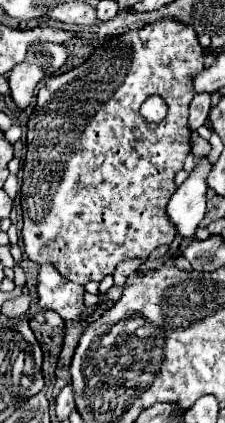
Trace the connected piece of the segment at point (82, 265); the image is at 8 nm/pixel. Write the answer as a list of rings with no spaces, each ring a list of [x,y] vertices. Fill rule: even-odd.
[[[164,19],[160,23],[128,31],[122,37],[108,39],[104,45],[100,45],[84,65],[62,73],[48,77],[40,91],[38,91],[38,101],[36,107],[30,115],[28,121],[28,153],[24,159],[24,179],[22,179],[22,191],[20,191],[20,205],[22,205],[22,239],[24,239],[24,251],[30,261],[36,265],[50,263],[60,271],[68,281],[86,285],[88,281],[102,281],[106,275],[112,275],[116,265],[122,259],[148,259],[148,255],[160,247],[160,245],[170,245],[176,237],[176,229],[172,223],[168,223],[166,215],[166,205],[168,199],[174,195],[176,185],[174,185],[174,175],[182,169],[184,159],[190,155],[190,129],[188,129],[188,105],[192,101],[192,91],[188,91],[188,75],[192,71],[200,71],[204,67],[204,49],[200,47],[194,29],[184,27],[182,23],[172,23],[172,19]],[[150,95],[160,95],[164,103],[168,105],[168,113],[162,121],[150,123],[140,115],[140,105],[150,97]]]

